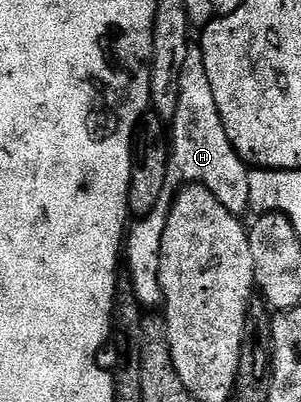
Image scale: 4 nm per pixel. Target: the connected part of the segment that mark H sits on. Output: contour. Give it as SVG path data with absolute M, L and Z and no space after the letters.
M190 45L187 49L187 57L183 61L183 73L179 73L179 105L175 105L175 113L168 124L167 138L169 141L169 168L167 169L167 181L163 185L163 195L159 197L159 205L155 205L155 209L151 209L151 213L140 216L128 228L123 244L123 263L124 266L129 266L127 278L133 282L133 294L141 302L142 308L145 309L153 309L149 307L155 306L156 303L158 306L159 303L157 269L161 262L161 238L163 237L165 222L169 216L169 207L173 203L173 196L178 189L190 183L200 183L231 214L241 217L244 216L244 211L250 210L250 168L231 145L231 141L227 137L227 129L223 129L223 117L219 117L219 109L215 105L215 93L211 93L211 81L207 81L207 69L203 65L203 53L200 46Z

